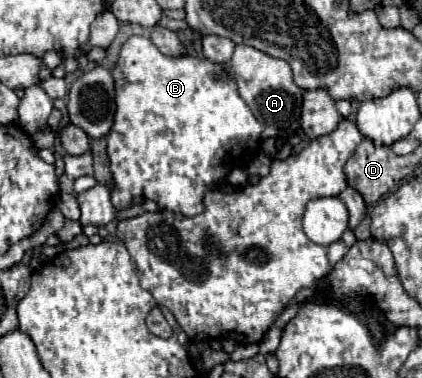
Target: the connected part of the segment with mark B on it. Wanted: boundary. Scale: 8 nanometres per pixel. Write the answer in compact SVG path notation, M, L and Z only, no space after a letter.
M132 36L118 56L114 68L116 114L108 134L108 158L112 172L110 200L116 210L134 206L136 198L154 200L160 210L182 216L196 216L204 210L204 196L238 166L248 166L250 158L266 138L276 138L278 128L266 126L252 116L252 110L238 94L238 84L228 68L208 58L166 56L148 38Z

